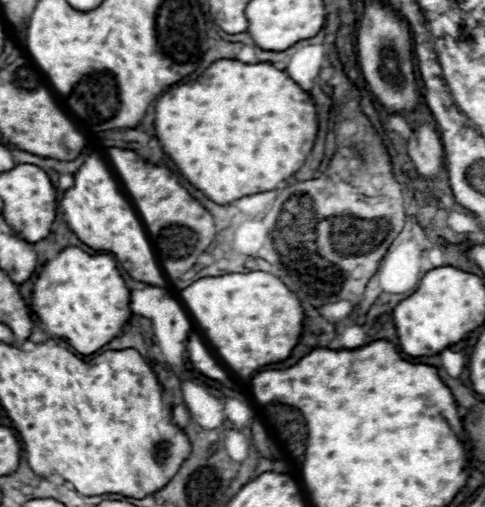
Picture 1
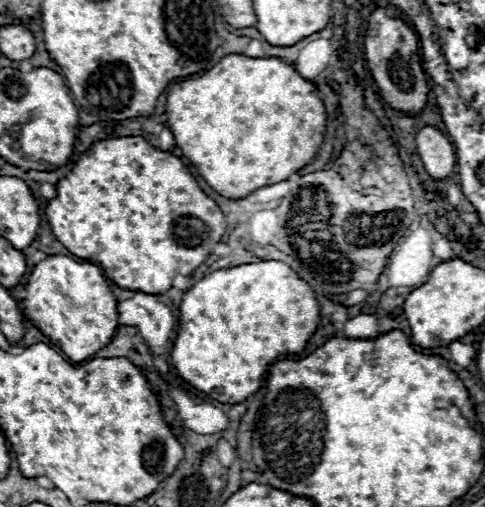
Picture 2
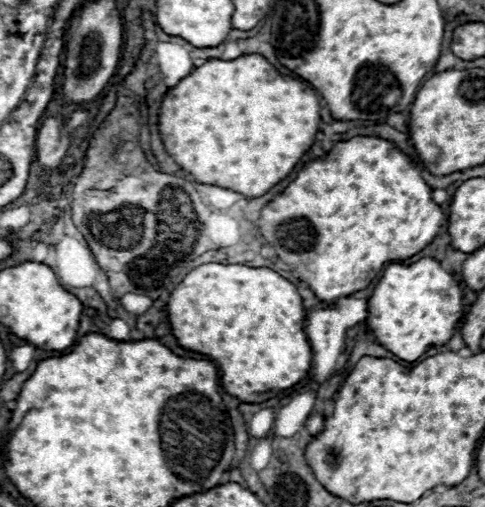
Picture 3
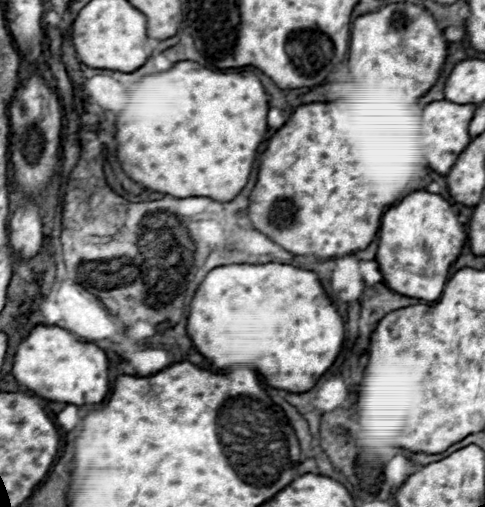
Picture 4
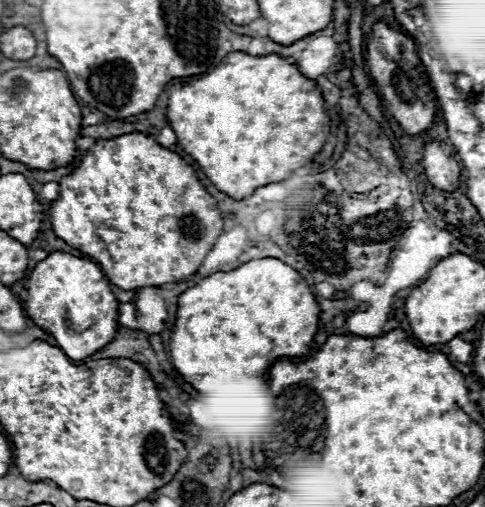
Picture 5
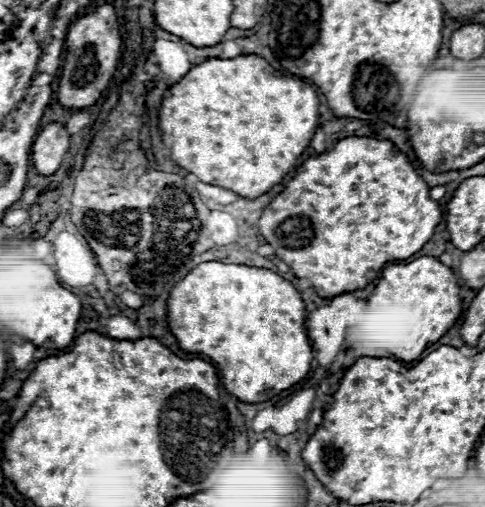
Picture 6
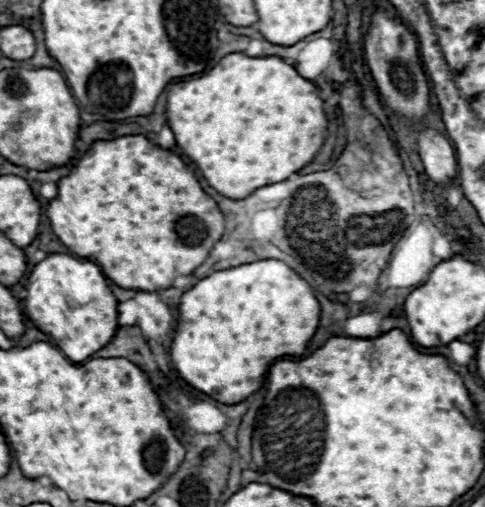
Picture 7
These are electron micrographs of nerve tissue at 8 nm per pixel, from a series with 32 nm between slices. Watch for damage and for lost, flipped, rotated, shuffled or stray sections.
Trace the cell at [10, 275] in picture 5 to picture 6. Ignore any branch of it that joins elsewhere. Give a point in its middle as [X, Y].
[482, 261]

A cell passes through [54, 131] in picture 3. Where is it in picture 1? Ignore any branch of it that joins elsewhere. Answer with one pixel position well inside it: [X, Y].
[426, 151]

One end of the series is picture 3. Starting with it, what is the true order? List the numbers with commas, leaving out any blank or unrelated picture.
3, 1, 6, 2, 7, 4, 5

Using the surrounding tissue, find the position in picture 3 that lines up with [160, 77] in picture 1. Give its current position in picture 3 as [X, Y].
[314, 70]

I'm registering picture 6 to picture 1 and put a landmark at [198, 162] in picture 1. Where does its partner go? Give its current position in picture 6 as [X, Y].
[277, 156]

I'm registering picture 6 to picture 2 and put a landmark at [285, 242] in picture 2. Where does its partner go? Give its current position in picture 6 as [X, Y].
[199, 242]

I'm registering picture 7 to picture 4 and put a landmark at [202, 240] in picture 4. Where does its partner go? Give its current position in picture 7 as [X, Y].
[275, 228]

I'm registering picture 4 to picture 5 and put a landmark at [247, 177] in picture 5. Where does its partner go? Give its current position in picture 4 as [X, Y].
[212, 183]

